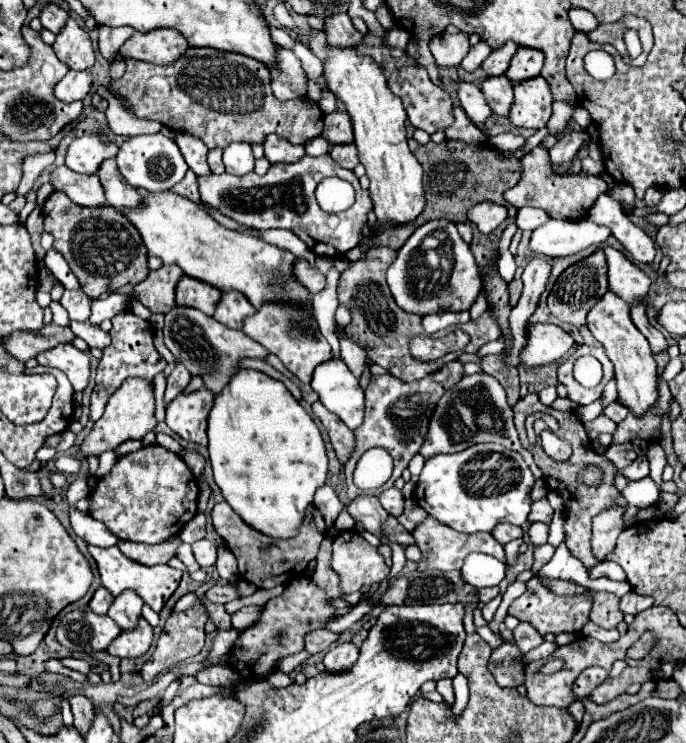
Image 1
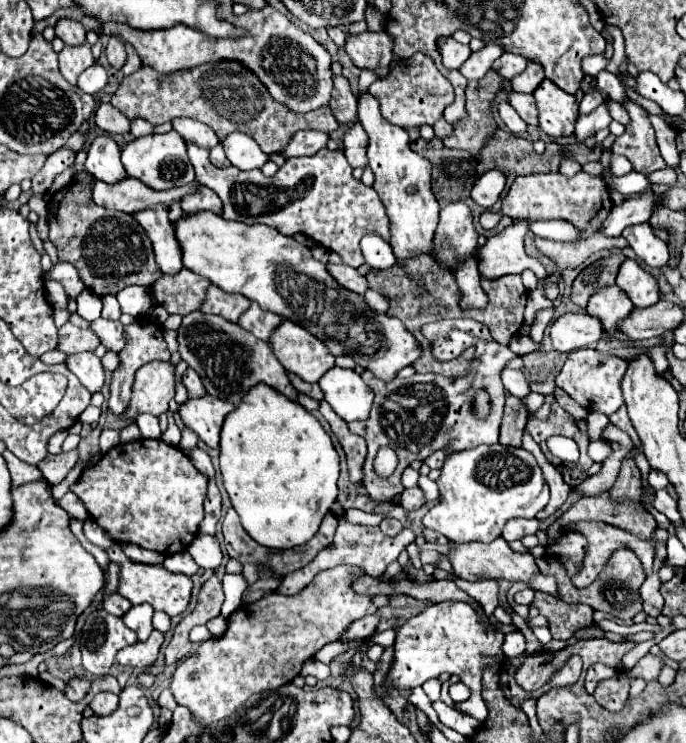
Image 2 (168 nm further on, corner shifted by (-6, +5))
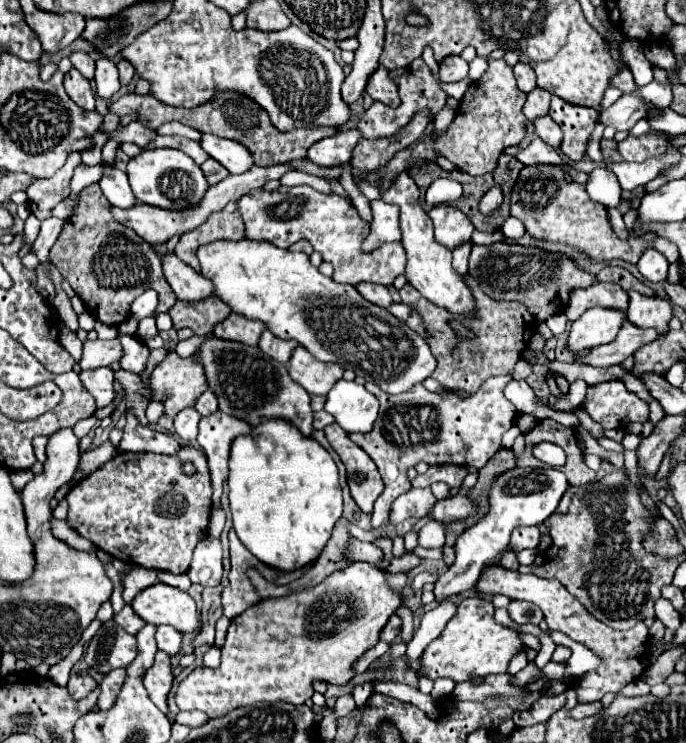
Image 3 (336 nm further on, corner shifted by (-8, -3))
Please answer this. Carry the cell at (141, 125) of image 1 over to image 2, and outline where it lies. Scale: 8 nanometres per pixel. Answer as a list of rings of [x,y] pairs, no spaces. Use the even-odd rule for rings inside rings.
[[[142,117],[130,119],[130,133],[132,133],[134,137],[148,135],[148,133],[152,133],[152,131],[154,131],[154,125],[152,125],[152,123],[148,123],[146,119],[142,119]]]

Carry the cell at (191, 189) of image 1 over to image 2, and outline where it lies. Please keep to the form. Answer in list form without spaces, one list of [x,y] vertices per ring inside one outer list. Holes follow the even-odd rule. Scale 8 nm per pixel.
[[[198,183],[198,193],[190,193],[190,197],[182,197],[180,201],[184,215],[198,213],[198,211],[212,211],[212,213],[222,213],[222,201],[216,197],[214,191],[206,189],[204,185]]]

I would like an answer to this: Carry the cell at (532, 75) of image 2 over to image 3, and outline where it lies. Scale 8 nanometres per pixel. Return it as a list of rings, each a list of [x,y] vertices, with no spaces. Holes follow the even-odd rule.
[[[536,87],[534,91],[530,91],[526,95],[526,103],[524,103],[524,115],[528,117],[528,121],[536,121],[536,117],[544,117],[548,115],[550,109],[550,93]]]

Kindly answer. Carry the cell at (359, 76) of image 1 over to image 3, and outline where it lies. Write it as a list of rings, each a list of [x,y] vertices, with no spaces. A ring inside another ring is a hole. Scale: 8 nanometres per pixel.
[[[408,171],[400,173],[394,181],[394,185],[388,191],[382,191],[382,201],[394,203],[400,207],[400,229],[402,229],[402,245],[406,249],[408,265],[406,265],[406,279],[410,285],[414,285],[422,297],[426,297],[430,303],[464,317],[476,317],[476,305],[470,287],[466,285],[464,277],[454,271],[452,267],[452,253],[450,249],[444,249],[444,245],[438,245],[434,237],[434,225],[428,217],[428,213],[418,203],[420,191],[416,183],[410,179]]]

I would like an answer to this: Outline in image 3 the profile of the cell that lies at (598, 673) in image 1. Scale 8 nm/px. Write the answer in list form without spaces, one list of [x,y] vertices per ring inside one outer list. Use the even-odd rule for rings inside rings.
[[[494,565],[494,567],[486,569],[484,577],[478,581],[476,587],[482,593],[488,593],[488,595],[498,595],[500,593],[500,595],[506,595],[508,599],[520,599],[520,601],[536,603],[542,609],[542,613],[546,617],[546,623],[548,623],[548,627],[552,631],[566,633],[570,639],[586,645],[596,655],[600,655],[602,665],[598,669],[582,675],[576,681],[578,703],[600,701],[606,693],[620,691],[628,683],[640,679],[644,669],[648,667],[650,629],[642,621],[626,631],[612,629],[612,627],[604,625],[604,623],[600,623],[594,615],[590,615],[586,611],[586,607],[576,597],[570,597],[566,587],[556,579],[542,579],[542,577],[536,577],[536,575],[522,575],[518,571],[508,571],[504,567],[500,567],[500,565]]]

